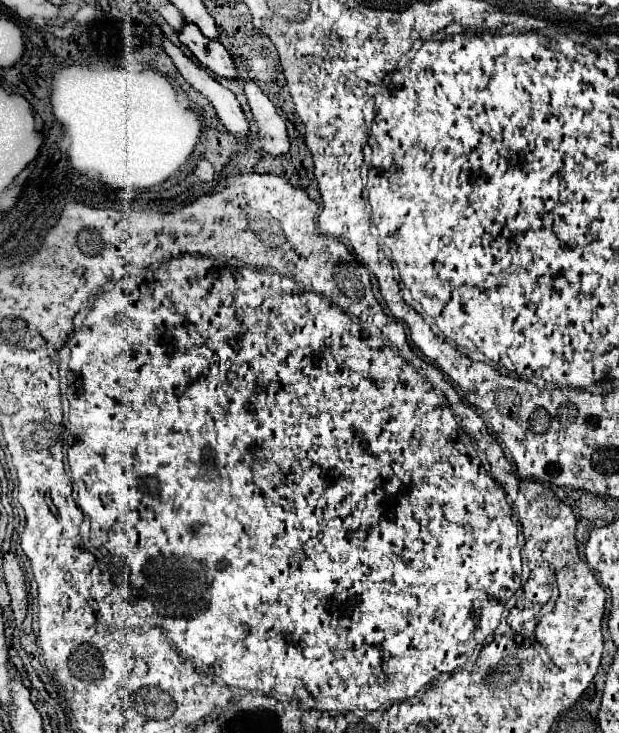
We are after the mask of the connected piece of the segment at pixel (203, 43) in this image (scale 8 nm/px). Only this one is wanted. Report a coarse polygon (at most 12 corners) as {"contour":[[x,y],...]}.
{"contour":[[186,23],[180,41],[212,73],[238,77],[220,41]]}

